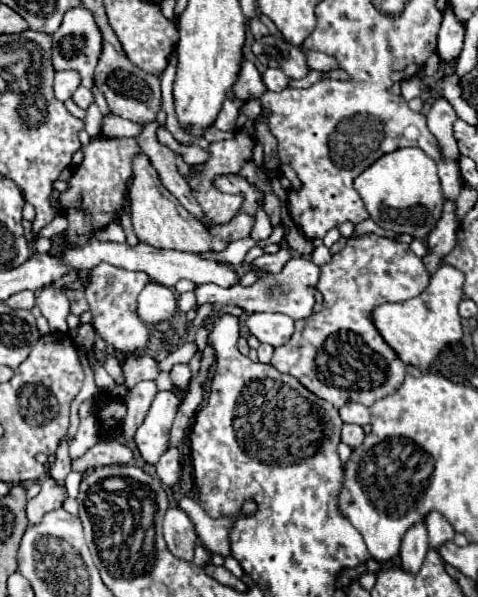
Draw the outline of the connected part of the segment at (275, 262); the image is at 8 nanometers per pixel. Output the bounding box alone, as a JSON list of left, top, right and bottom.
[251,248,291,274]

